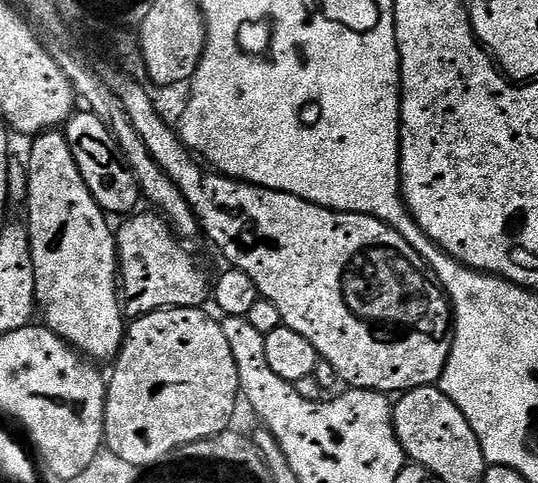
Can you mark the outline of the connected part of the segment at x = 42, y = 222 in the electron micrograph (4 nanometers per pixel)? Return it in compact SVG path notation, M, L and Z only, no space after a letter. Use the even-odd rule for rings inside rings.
M63 132L41 133L33 141L26 160L26 228L34 259L36 304L39 312L44 312L43 324L85 358L111 362L120 352L126 332L118 292L116 234L90 195Z

